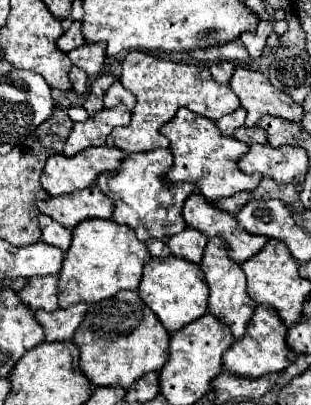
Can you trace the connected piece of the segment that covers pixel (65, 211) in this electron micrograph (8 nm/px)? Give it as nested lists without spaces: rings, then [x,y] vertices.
[[[90,185],[76,193],[38,201],[36,207],[40,213],[46,213],[66,229],[74,229],[84,219],[110,219],[114,209],[112,201],[102,195],[96,185]]]

